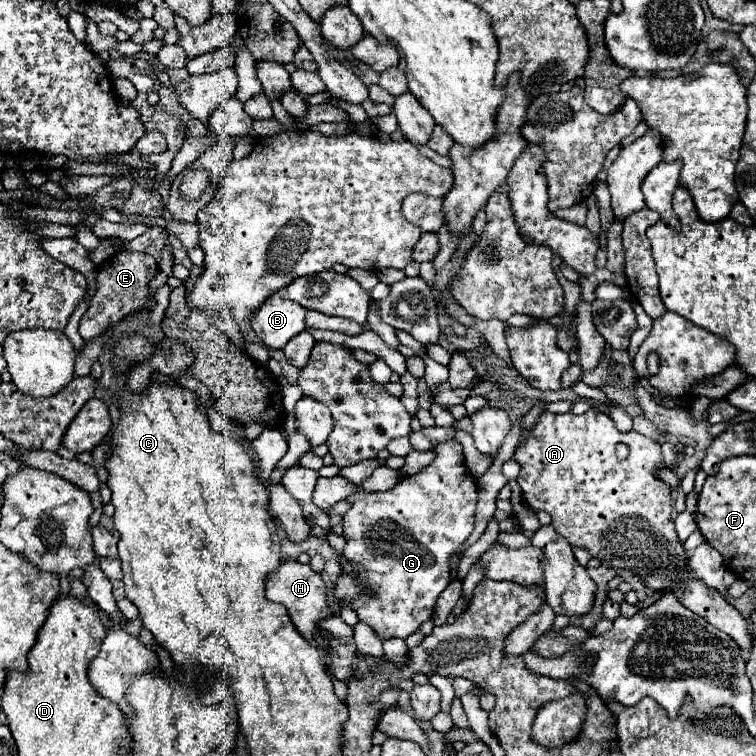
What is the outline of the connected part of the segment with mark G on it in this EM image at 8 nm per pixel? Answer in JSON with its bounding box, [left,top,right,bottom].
[334,440,478,642]

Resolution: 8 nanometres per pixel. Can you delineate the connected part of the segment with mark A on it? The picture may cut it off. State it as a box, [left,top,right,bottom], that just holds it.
[512,408,754,654]

